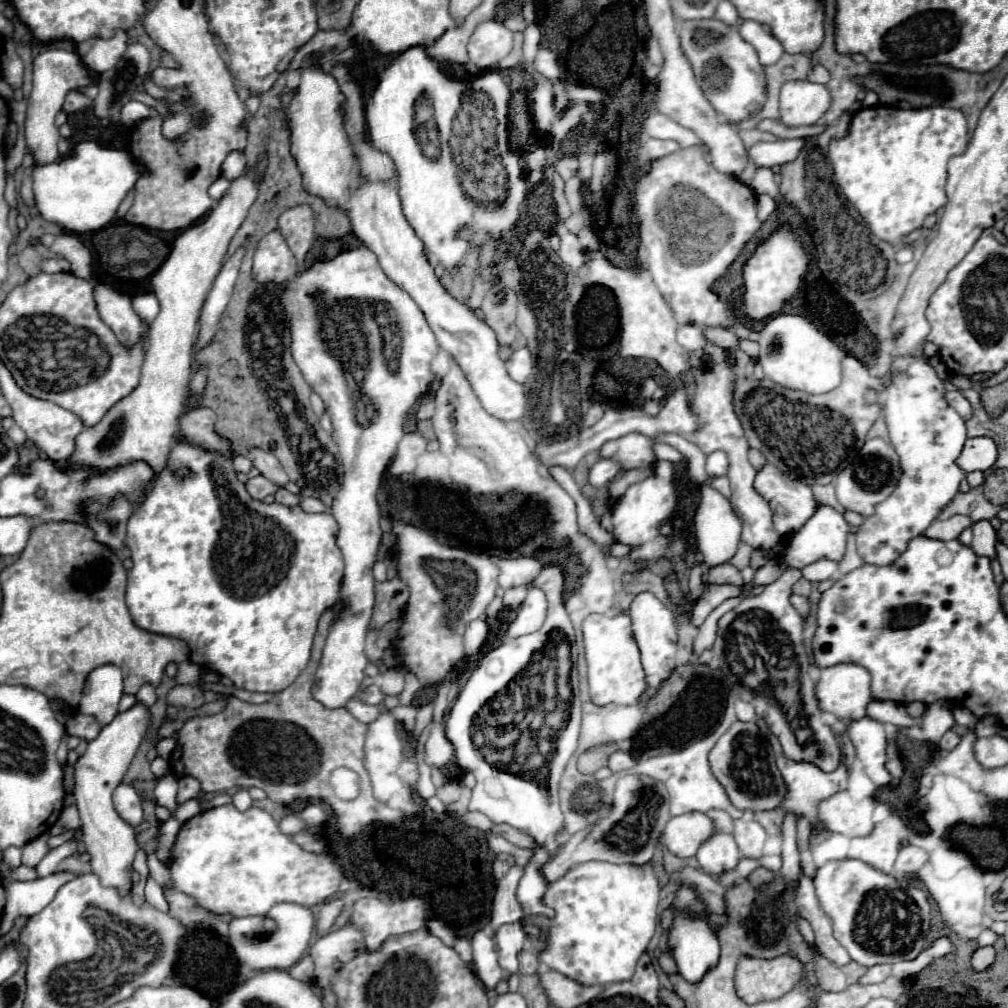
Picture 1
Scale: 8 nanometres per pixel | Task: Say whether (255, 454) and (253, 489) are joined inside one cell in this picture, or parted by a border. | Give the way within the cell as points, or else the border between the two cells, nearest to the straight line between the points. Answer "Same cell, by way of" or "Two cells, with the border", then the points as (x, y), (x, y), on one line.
Two cells, with the border (260, 474), (266, 477), (267, 480), (270, 480), (272, 481), (272, 483), (275, 483), (281, 490)

